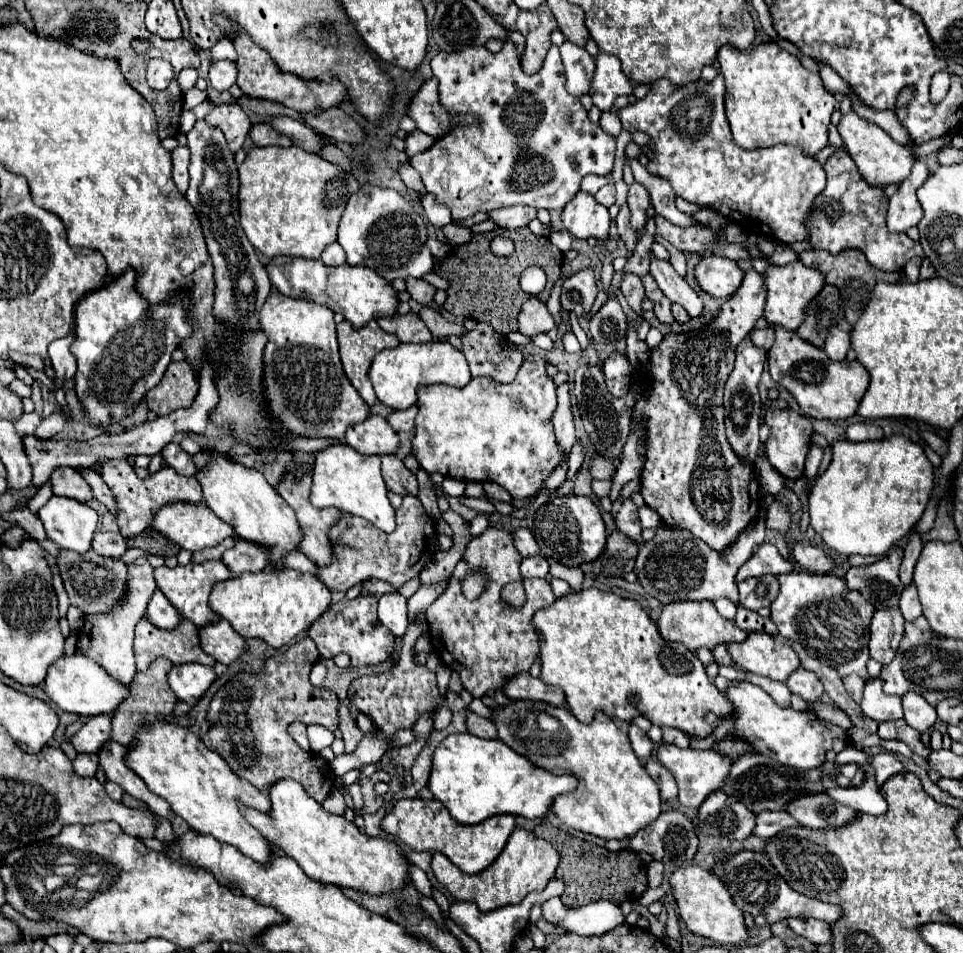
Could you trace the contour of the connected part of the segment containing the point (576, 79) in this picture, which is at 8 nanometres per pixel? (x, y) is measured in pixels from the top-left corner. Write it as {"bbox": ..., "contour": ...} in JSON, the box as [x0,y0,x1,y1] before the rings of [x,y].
{"bbox":[559,40,594,96],"contour":[[[566,40],[559,47],[566,70],[566,88],[574,96],[588,94],[590,78],[594,76],[594,58],[580,46]]]}

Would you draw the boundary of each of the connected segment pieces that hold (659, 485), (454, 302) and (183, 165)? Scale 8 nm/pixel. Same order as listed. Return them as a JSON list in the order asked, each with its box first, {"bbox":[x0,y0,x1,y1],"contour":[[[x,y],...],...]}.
[{"bbox":[632,270,764,550],"contour":[[[748,270],[738,292],[722,304],[720,314],[706,330],[692,334],[668,334],[662,344],[652,350],[650,368],[642,372],[642,396],[638,396],[634,406],[632,422],[642,422],[648,432],[646,464],[640,474],[644,502],[660,514],[666,526],[684,528],[714,550],[726,550],[734,546],[738,534],[746,530],[760,512],[758,480],[754,476],[754,468],[744,464],[726,442],[722,390],[734,368],[736,346],[754,328],[756,320],[762,316],[764,304],[764,274]]]},{"bbox":[434,226,564,326],"contour":[[[524,226],[518,230],[508,230],[508,238],[514,242],[516,250],[510,256],[498,258],[492,254],[490,242],[494,236],[500,236],[502,232],[506,232],[506,230],[500,228],[494,232],[478,234],[478,236],[474,236],[472,242],[460,246],[460,248],[454,248],[446,260],[436,260],[434,272],[450,282],[450,290],[448,290],[448,312],[450,314],[454,314],[458,318],[474,318],[478,322],[504,326],[504,308],[506,306],[504,306],[502,298],[512,298],[512,322],[516,322],[522,302],[530,298],[530,294],[526,294],[520,288],[520,276],[528,266],[540,266],[546,272],[548,282],[546,282],[546,288],[540,292],[540,298],[548,300],[550,290],[560,276],[564,254],[546,236],[534,236],[528,230],[528,226]]]},{"bbox":[172,146,190,194],"contour":[[[178,146],[172,150],[172,180],[176,188],[184,194],[190,182],[188,176],[188,162],[190,162],[190,150],[184,146]]]}]

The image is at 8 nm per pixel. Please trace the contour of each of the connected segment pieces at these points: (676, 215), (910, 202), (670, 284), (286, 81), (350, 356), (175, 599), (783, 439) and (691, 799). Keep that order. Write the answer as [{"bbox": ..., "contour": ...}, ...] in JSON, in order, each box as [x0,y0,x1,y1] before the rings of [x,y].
[{"bbox":[630,160,696,226],"contour":[[[630,160],[630,166],[632,166],[634,180],[648,188],[650,198],[652,198],[652,206],[656,208],[656,212],[660,216],[666,216],[672,224],[678,224],[678,226],[686,226],[686,224],[690,226],[692,222],[696,222],[692,216],[686,216],[686,214],[678,212],[678,208],[674,206],[676,194],[674,194],[672,186],[668,182],[664,182],[664,178],[658,178],[658,176],[650,174],[638,160]]]},{"bbox":[886,160,930,232],"contour":[[[916,160],[910,176],[900,184],[900,188],[890,198],[886,214],[886,224],[890,232],[906,232],[908,228],[920,222],[922,206],[916,198],[916,190],[926,182],[928,176],[930,176],[928,166],[922,160]]]},{"bbox":[650,254,704,318],"contour":[[[652,254],[652,262],[650,262],[650,274],[654,276],[654,280],[658,282],[660,290],[664,292],[664,296],[670,302],[678,302],[684,306],[684,310],[692,316],[692,318],[700,318],[704,314],[704,304],[700,300],[700,296],[688,286],[688,282],[684,278],[680,278],[676,274],[676,270],[666,262],[666,260],[658,260]]]},{"bbox":[234,34,346,112],"contour":[[[240,34],[240,38],[234,38],[234,46],[238,52],[238,86],[244,90],[246,96],[252,98],[264,98],[264,100],[272,100],[272,102],[280,102],[296,112],[316,112],[316,110],[328,110],[332,106],[338,106],[344,98],[346,98],[346,88],[342,86],[342,82],[332,80],[330,84],[324,82],[312,82],[312,80],[302,80],[294,74],[282,72],[276,62],[270,58],[270,54],[266,54],[266,50],[262,50],[260,46],[256,46],[248,34]]]},{"bbox":[338,320,400,406],"contour":[[[376,320],[366,324],[360,330],[354,330],[350,322],[338,324],[338,344],[340,344],[340,358],[344,372],[358,394],[366,400],[368,406],[374,406],[376,394],[368,380],[368,368],[374,356],[384,348],[396,348],[400,342],[394,334],[384,332]]]},{"bbox":[154,562,230,628],"contour":[[[190,562],[186,566],[176,566],[176,568],[168,568],[168,566],[160,566],[154,570],[154,580],[158,584],[158,588],[162,590],[162,594],[170,600],[170,604],[176,606],[176,610],[180,612],[180,616],[184,616],[186,620],[194,622],[198,628],[204,628],[206,624],[216,624],[220,620],[218,614],[212,614],[210,606],[208,606],[208,596],[212,592],[212,586],[216,582],[228,580],[230,578],[230,570],[224,562]]]},{"bbox":[764,410,812,480],"contour":[[[768,410],[764,416],[770,436],[766,440],[768,462],[786,480],[804,476],[804,460],[810,450],[812,422],[794,410]]]},{"bbox":[654,744,734,810],"contour":[[[656,744],[654,756],[674,774],[676,782],[678,782],[678,800],[682,806],[686,808],[694,808],[698,810],[698,806],[706,800],[706,794],[718,792],[722,788],[722,782],[726,782],[726,774],[730,774],[730,766],[734,764],[732,758],[722,756],[716,750],[680,750],[674,744]]]}]

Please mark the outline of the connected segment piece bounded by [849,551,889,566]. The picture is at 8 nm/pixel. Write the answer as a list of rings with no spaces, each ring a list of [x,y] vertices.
[[[889,551],[881,556],[862,556],[862,555],[852,555],[849,557],[849,563],[851,566],[865,566],[873,564],[880,559],[889,555]]]

